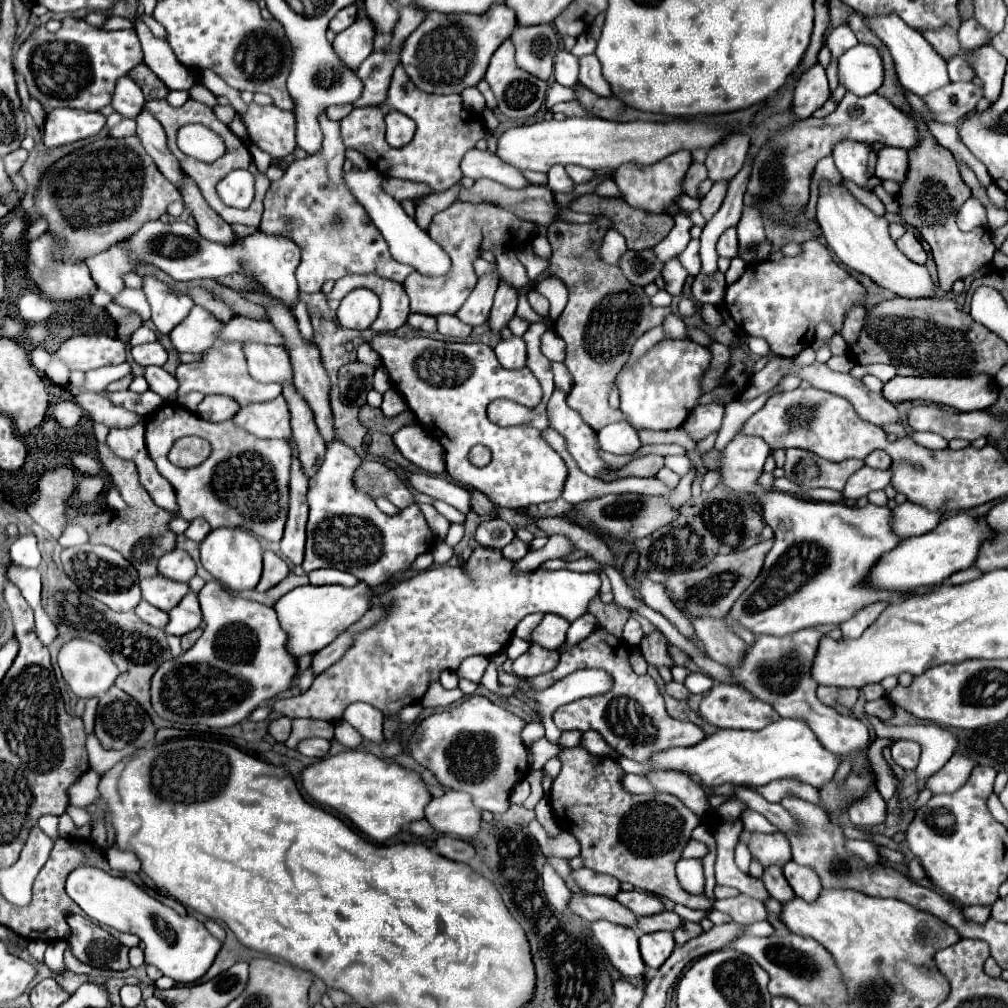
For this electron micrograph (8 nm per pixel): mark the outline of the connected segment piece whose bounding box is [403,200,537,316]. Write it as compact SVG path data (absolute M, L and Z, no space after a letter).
M457 200L447 210L433 216L427 232L429 236L433 236L433 240L441 240L441 244L445 246L445 252L453 260L453 268L447 276L441 276L441 278L427 278L413 272L403 282L403 288L411 300L411 312L421 314L423 310L427 310L425 314L439 316L439 314L455 314L457 308L463 306L463 302L467 300L469 292L475 288L475 282L477 282L477 276L473 272L473 260L483 250L489 250L491 242L493 244L501 242L501 244L507 244L509 248L517 248L527 244L535 236L537 228L533 222L519 220L517 216L513 216L511 212L499 206L471 204L471 202Z

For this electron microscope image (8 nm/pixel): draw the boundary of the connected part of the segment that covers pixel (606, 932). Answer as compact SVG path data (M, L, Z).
M593 922L591 930L611 964L623 976L633 978L645 972L645 964L639 956L639 936L635 930L611 922Z

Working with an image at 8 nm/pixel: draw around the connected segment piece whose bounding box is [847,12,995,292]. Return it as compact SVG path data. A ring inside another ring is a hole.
M853 12L847 22L851 24L849 28L855 32L859 42L875 44L877 48L881 48L879 54L883 60L884 81L877 93L889 98L895 108L901 108L901 112L905 112L907 116L917 120L919 142L917 142L917 146L913 146L909 150L909 170L907 170L905 180L901 182L901 190L897 194L897 200L899 200L899 206L901 206L899 216L905 224L913 226L927 240L927 244L931 246L931 252L933 252L933 258L935 258L935 264L937 264L939 286L947 292L947 290L951 290L955 280L971 276L975 270L979 270L981 266L991 262L993 252L995 252L995 246L991 242L991 230L979 226L979 228L973 228L971 232L961 232L957 228L955 216L957 216L961 204L971 196L971 188L961 180L951 152L947 148L939 146L939 142L929 132L927 124L911 110L907 98L905 98L905 94L900 88L895 68L893 68L893 60L889 56L887 47L877 37L877 34L873 34L871 28L867 28L867 22L861 14Z

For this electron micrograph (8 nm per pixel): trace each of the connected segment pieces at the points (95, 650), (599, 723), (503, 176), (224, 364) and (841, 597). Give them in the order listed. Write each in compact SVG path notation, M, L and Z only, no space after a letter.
M71 640L59 652L59 668L77 698L101 698L119 672L111 656L89 640Z
M597 628L579 644L575 644L575 646L563 644L561 648L563 648L561 662L555 670L525 680L531 690L539 692L543 688L549 688L557 680L561 680L563 676L567 676L579 668L603 668L613 676L615 684L603 696L581 698L581 700L575 700L571 704L561 706L553 714L553 720L555 720L559 730L579 730L579 732L595 730L621 756L641 760L641 762L649 760L649 756L653 752L661 752L661 750L673 748L673 746L693 746L705 738L705 730L699 728L697 724L679 722L667 714L665 704L663 704L663 696L659 694L655 680L651 676L639 676L633 672L631 662L629 662L629 652L625 650L627 646L621 638L611 636L603 628Z
M477 148L469 150L463 156L461 172L463 172L463 176L469 176L473 180L479 180L479 178L497 180L497 182L505 184L507 188L527 188L529 186L529 180L517 168L511 168L505 162L501 162L497 158L497 154L483 152Z
M217 342L211 350L209 356L205 356L201 362L191 362L191 364L179 364L175 378L179 382L177 388L177 398L183 394L189 394L193 390L203 392L203 394L227 394L233 396L241 406L249 404L249 402L265 402L271 400L282 393L282 386L279 384L263 384L253 380L249 376L247 370L247 362L245 362L245 354L241 350L239 342L233 344L225 344L225 342Z
M737 434L723 450L723 456L719 458L719 480L723 486L731 488L733 492L751 494L759 500L759 506L763 510L763 520L773 528L775 542L771 552L765 558L765 566L761 574L755 578L755 582L737 598L733 608L729 610L729 616L733 622L741 624L743 628L751 630L753 634L773 634L773 636L787 636L803 628L813 628L819 624L841 624L849 620L859 608L879 602L879 600L893 600L901 598L903 594L895 592L873 592L863 590L861 582L867 576L869 568L879 560L883 552L889 552L895 548L901 540L891 532L889 528L889 508L881 508L875 504L867 504L865 508L851 508L843 502L813 502L795 498L785 492L777 490L765 490L757 480L763 474L763 464L769 454L769 446L757 438L747 434Z

